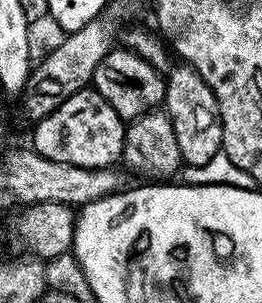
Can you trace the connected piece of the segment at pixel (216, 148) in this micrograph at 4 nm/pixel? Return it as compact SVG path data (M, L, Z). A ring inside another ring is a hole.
M173 66L167 72L162 107L174 125L174 137L178 137L181 160L189 167L206 165L210 157L221 154L224 146L220 102L216 100L210 85L202 81L202 77L193 67L179 66Z

